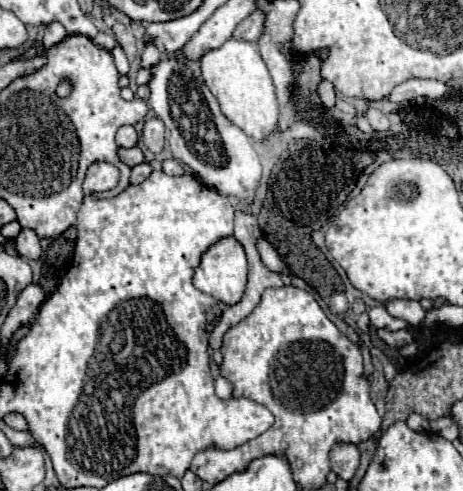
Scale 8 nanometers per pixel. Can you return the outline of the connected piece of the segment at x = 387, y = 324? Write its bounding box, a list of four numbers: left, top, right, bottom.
[370,306,410,330]

